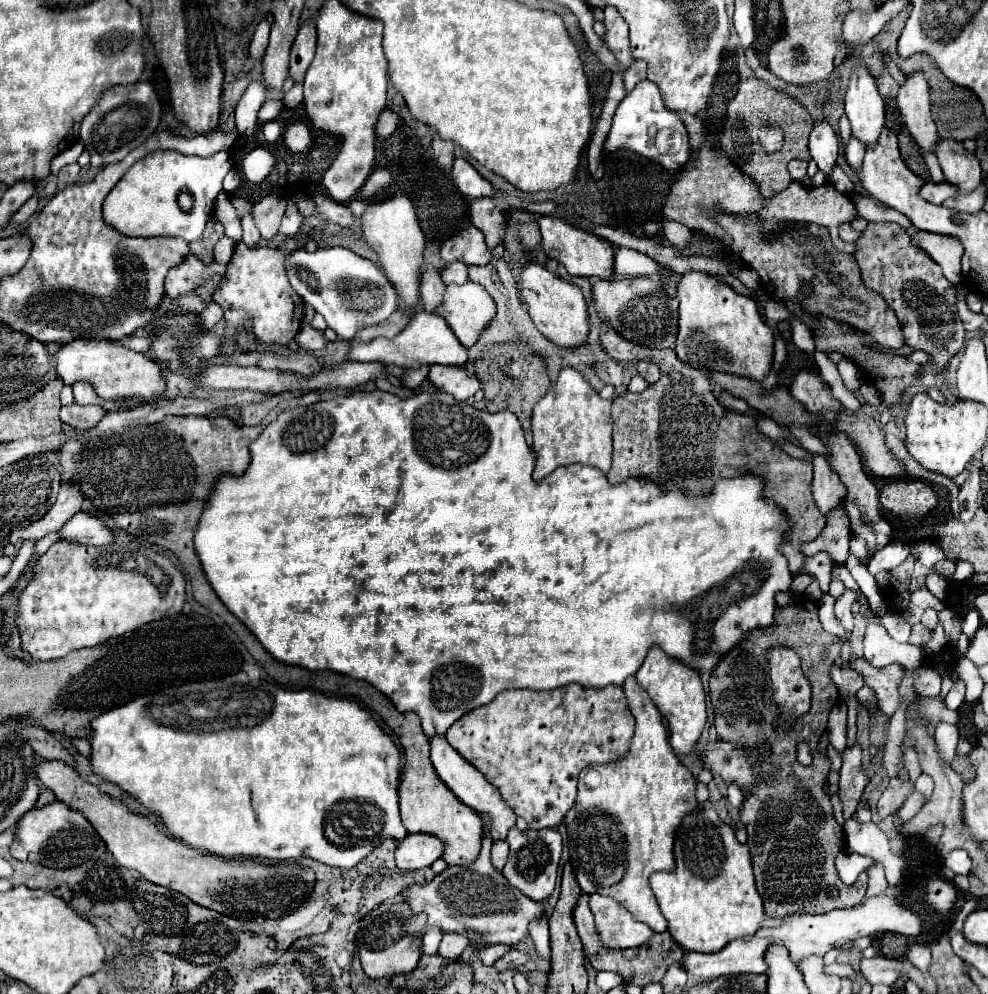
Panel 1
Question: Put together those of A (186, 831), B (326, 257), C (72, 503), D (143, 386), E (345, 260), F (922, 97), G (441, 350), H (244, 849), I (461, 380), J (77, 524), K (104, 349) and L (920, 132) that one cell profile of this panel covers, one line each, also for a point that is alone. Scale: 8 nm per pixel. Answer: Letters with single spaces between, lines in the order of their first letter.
A H
B E
C
D K
F L
G
I
J

